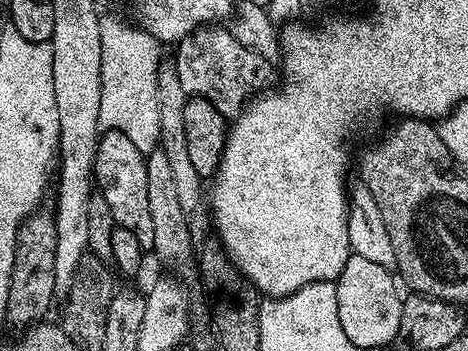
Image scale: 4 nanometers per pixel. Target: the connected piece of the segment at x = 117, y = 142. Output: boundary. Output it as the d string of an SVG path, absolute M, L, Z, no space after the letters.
M113 129L101 132L94 162L94 181L97 190L108 201L115 224L121 230L132 233L143 249L153 248L152 212L148 210L148 169L146 155L124 133Z

